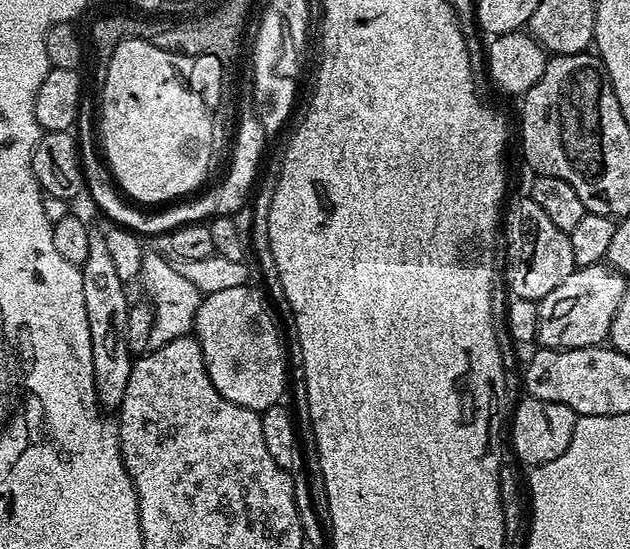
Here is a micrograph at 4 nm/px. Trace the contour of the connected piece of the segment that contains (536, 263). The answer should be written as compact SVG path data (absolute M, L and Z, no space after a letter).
M523 194L516 202L511 221L507 224L507 284L511 287L510 295L541 301L549 290L557 290L557 286L561 286L561 282L565 282L565 278L569 278L575 270L570 235L557 230L545 210L541 210L530 195Z

